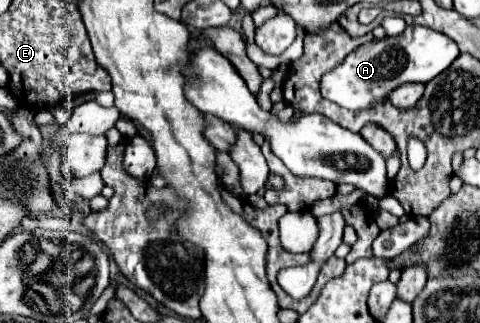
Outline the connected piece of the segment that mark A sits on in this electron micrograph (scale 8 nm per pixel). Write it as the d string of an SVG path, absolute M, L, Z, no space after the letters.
M410 24L400 36L372 40L352 50L344 58L344 62L340 62L336 68L322 76L322 92L324 98L336 102L342 108L354 112L370 110L372 104L388 98L388 94L402 84L430 82L440 72L444 72L458 54L460 50L456 48L456 42L448 36L442 36L440 32L418 24Z

